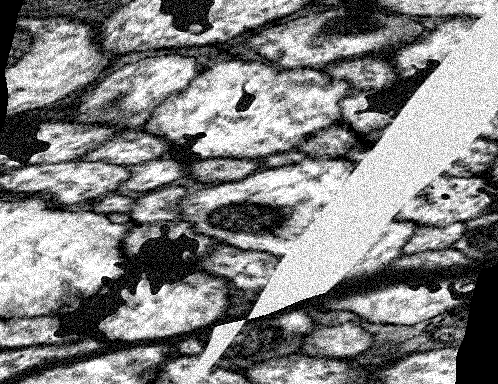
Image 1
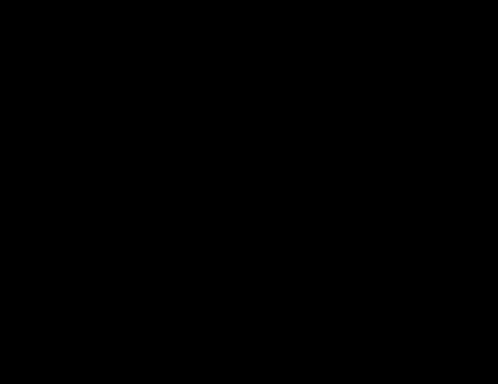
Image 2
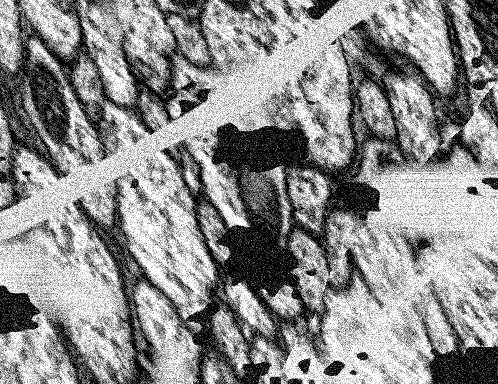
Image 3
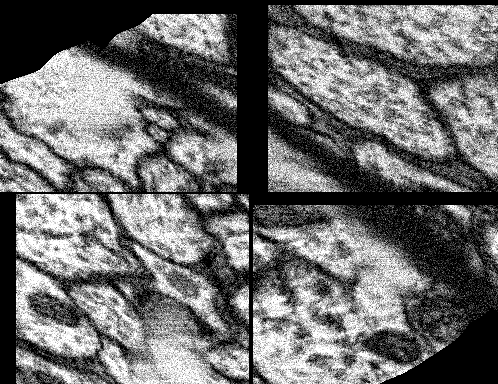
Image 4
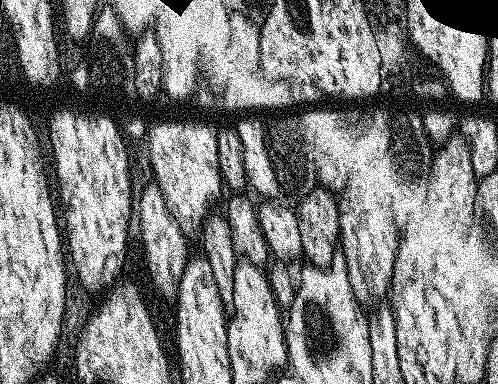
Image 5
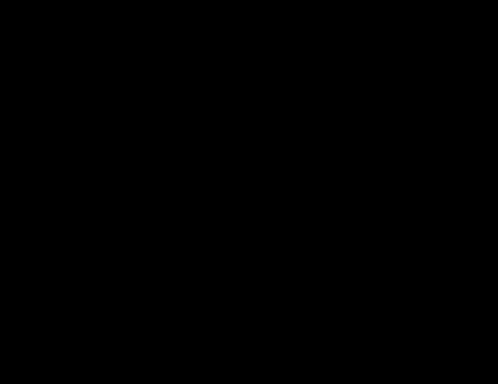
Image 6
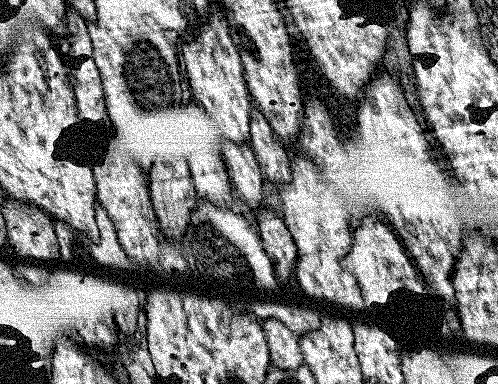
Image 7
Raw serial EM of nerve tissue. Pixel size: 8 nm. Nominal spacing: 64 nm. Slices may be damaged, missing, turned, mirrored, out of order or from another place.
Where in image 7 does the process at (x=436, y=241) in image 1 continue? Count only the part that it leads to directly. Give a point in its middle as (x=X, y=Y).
(x=283, y=347)

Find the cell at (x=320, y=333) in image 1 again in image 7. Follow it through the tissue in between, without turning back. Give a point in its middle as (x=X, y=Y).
(x=124, y=303)

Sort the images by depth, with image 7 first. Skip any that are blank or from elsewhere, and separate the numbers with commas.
7, 5, 4, 3, 1

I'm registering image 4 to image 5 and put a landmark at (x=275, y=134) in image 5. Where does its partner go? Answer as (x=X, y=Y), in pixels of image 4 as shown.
(x=301, y=209)

